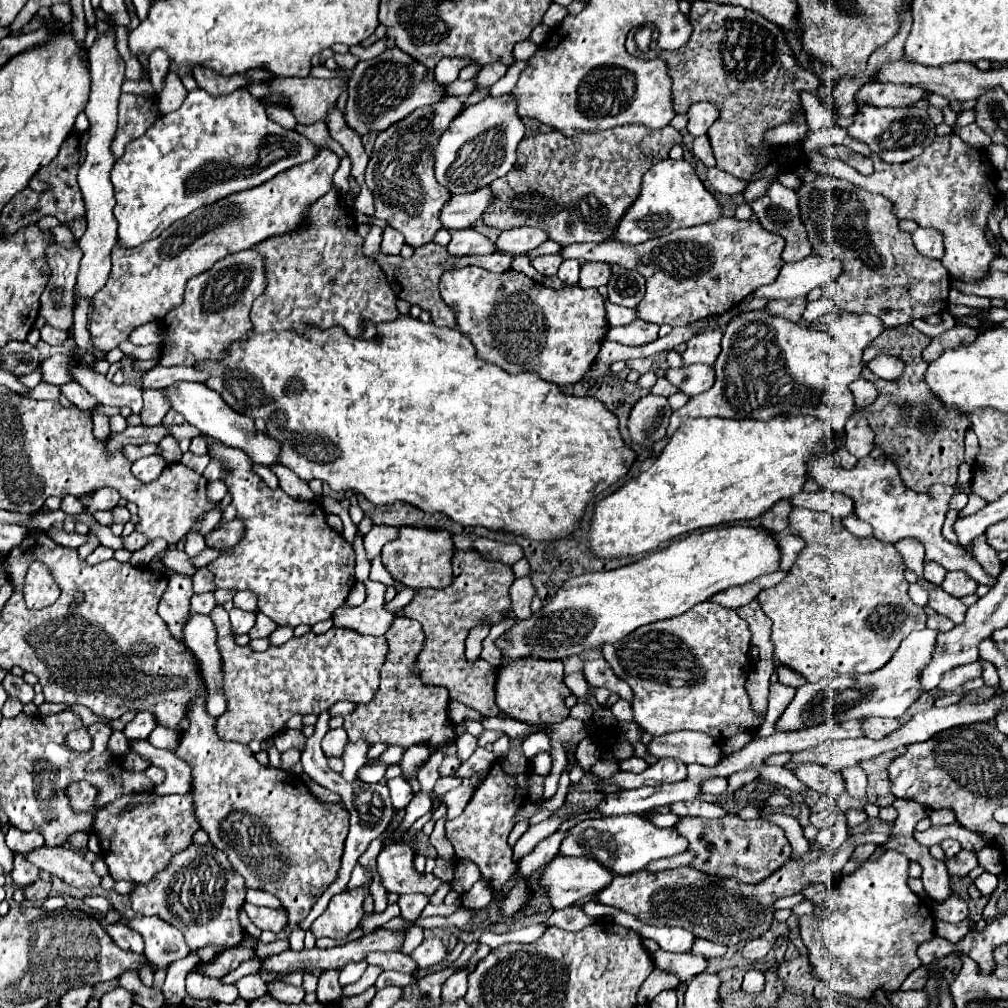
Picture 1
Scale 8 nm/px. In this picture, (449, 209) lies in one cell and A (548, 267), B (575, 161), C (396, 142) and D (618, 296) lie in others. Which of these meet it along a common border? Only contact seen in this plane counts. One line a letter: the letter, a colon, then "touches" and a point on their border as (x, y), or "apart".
A: apart
B: touches (489, 204)
C: touches (440, 211)
D: apart

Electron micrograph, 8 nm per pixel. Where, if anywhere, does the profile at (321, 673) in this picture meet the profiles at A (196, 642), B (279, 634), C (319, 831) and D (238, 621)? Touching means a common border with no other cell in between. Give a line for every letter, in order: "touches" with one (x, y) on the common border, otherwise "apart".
A: touches (220, 665)
B: touches (282, 644)
C: touches (225, 740)
D: touches (230, 624)

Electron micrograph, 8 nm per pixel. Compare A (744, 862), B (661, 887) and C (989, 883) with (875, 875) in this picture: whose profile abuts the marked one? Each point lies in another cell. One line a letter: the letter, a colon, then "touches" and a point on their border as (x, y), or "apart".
A: apart
B: touches (835, 884)
C: apart

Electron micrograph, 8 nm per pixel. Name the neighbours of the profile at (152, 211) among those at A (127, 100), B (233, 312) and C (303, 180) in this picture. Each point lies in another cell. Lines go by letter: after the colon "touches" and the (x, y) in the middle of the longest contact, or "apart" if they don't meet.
A: touches (138, 137)
B: apart
C: touches (216, 201)

